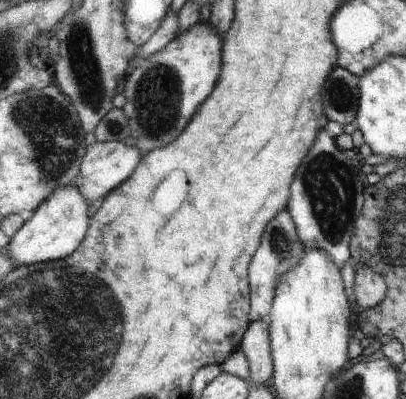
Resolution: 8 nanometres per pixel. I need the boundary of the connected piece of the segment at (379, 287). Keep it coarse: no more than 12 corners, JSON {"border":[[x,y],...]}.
{"border":[[365,265],[354,291],[360,310],[388,298],[388,281]]}

